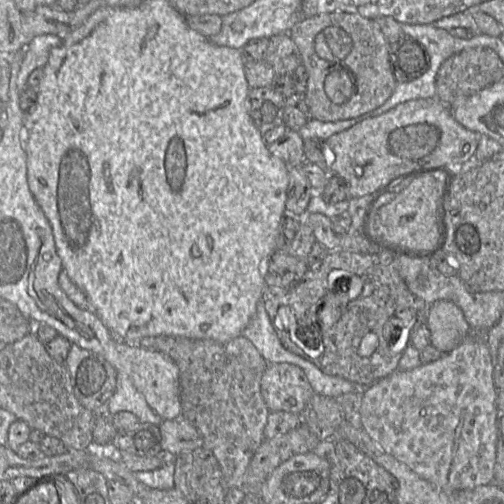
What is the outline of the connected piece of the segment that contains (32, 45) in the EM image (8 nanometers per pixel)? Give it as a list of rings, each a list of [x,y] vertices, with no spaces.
[[[44,34],[33,38],[23,50],[21,67],[17,76],[17,90],[27,87],[29,75],[37,68],[43,68],[50,51],[61,45],[63,35]]]

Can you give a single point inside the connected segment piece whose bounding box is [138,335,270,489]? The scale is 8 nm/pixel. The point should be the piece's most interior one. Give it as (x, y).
(220, 382)

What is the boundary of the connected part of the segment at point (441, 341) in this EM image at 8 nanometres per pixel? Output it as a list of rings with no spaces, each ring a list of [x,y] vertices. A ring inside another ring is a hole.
[[[439,300],[428,307],[426,325],[431,333],[431,345],[442,354],[455,349],[471,331],[462,310],[450,300]]]

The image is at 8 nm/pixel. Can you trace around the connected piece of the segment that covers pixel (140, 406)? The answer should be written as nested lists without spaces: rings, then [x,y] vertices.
[[[117,372],[116,390],[107,404],[110,414],[129,411],[136,415],[141,423],[160,425],[164,420],[149,406],[143,394],[123,372]]]

